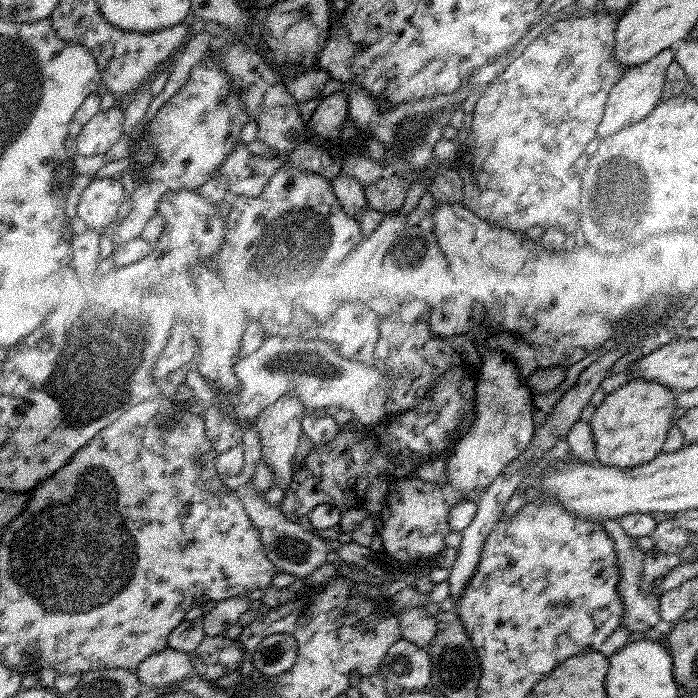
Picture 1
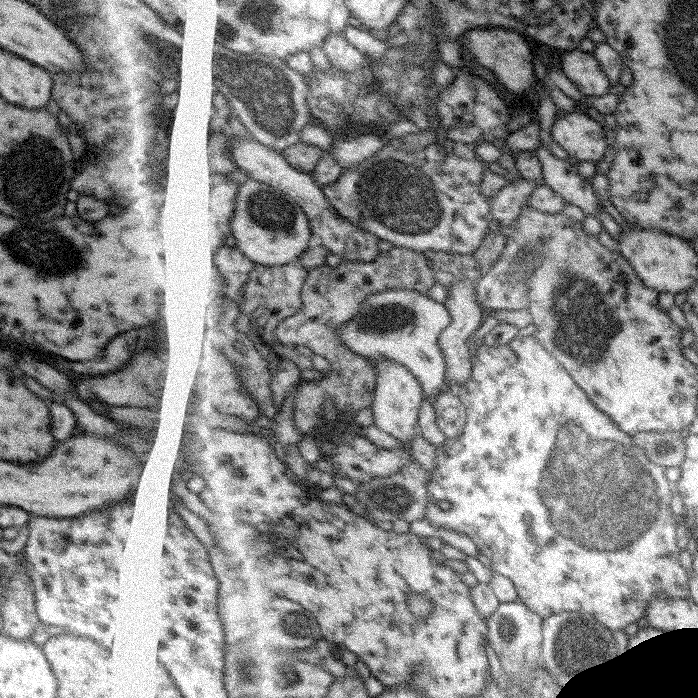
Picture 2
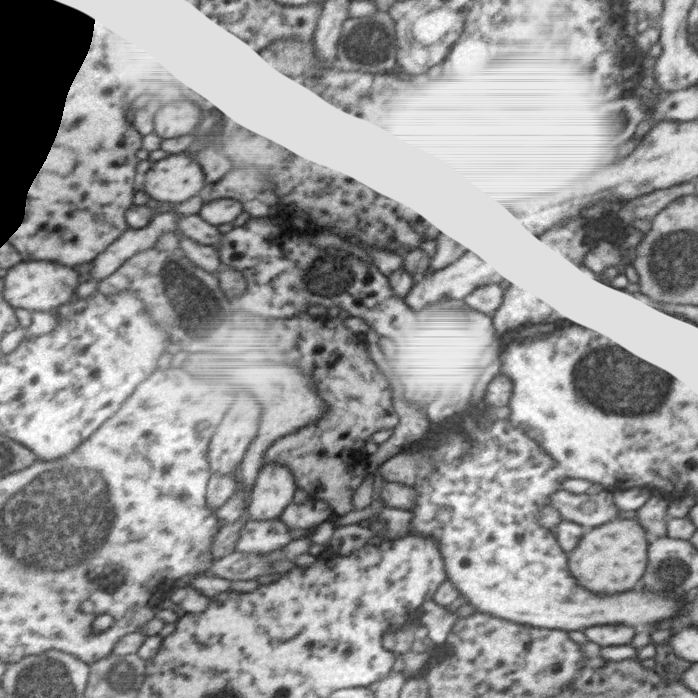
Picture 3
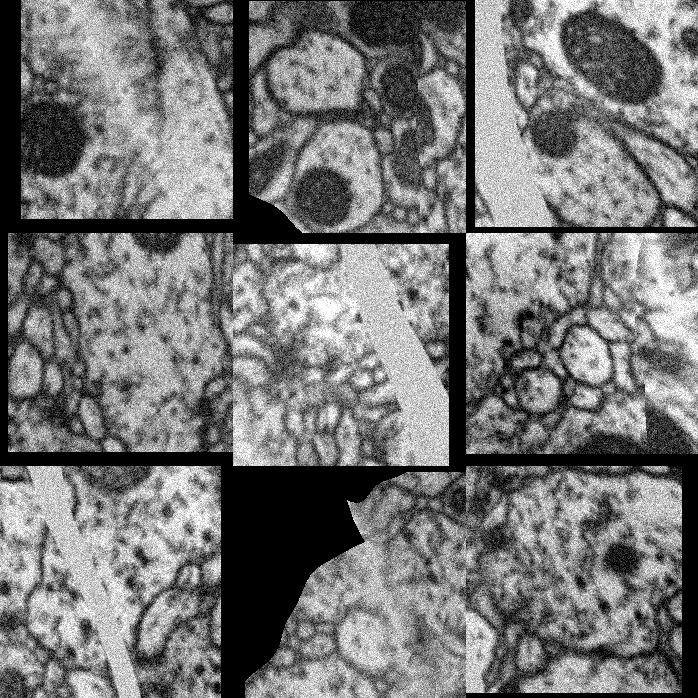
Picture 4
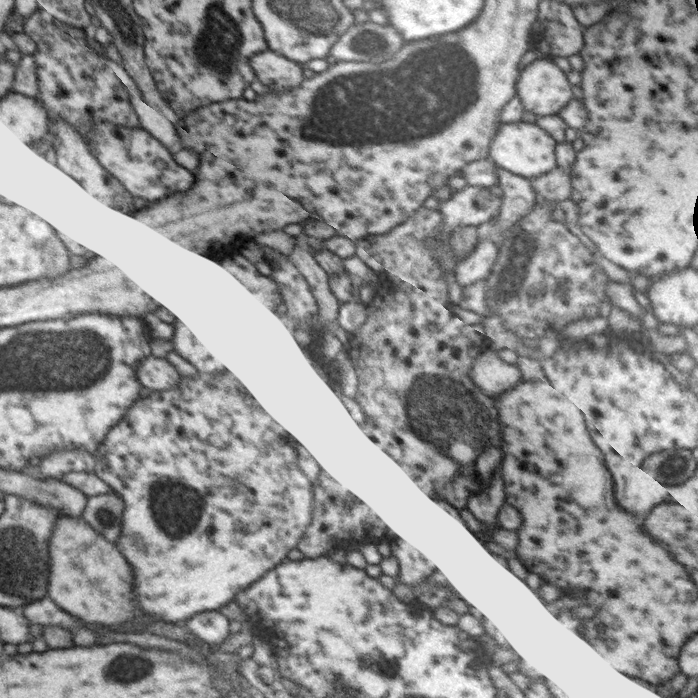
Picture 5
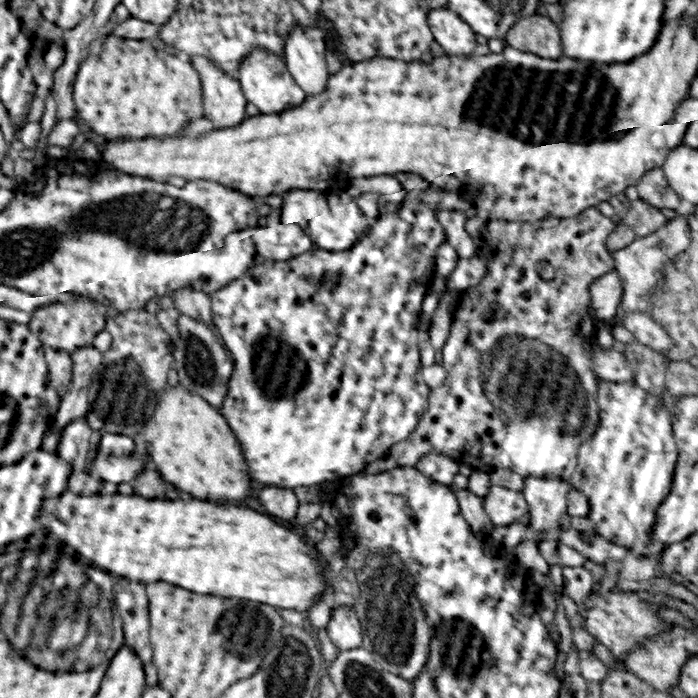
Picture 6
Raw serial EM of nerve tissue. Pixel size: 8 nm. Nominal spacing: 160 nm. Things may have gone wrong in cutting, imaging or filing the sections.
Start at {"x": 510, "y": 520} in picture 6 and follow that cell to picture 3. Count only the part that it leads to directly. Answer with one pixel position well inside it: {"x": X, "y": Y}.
{"x": 273, "y": 490}

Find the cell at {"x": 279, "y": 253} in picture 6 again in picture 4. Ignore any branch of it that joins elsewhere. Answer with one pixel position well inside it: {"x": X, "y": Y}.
{"x": 530, "y": 655}

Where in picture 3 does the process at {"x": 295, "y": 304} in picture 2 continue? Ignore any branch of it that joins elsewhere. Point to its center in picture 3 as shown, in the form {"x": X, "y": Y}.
{"x": 284, "y": 271}

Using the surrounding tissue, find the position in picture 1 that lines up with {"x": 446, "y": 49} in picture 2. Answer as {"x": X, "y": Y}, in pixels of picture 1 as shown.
{"x": 234, "y": 98}

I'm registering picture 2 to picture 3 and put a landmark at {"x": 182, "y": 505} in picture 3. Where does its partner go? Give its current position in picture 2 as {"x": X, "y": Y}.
{"x": 483, "y": 455}

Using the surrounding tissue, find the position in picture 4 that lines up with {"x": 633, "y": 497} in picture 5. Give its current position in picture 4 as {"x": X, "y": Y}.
{"x": 76, "y": 491}

